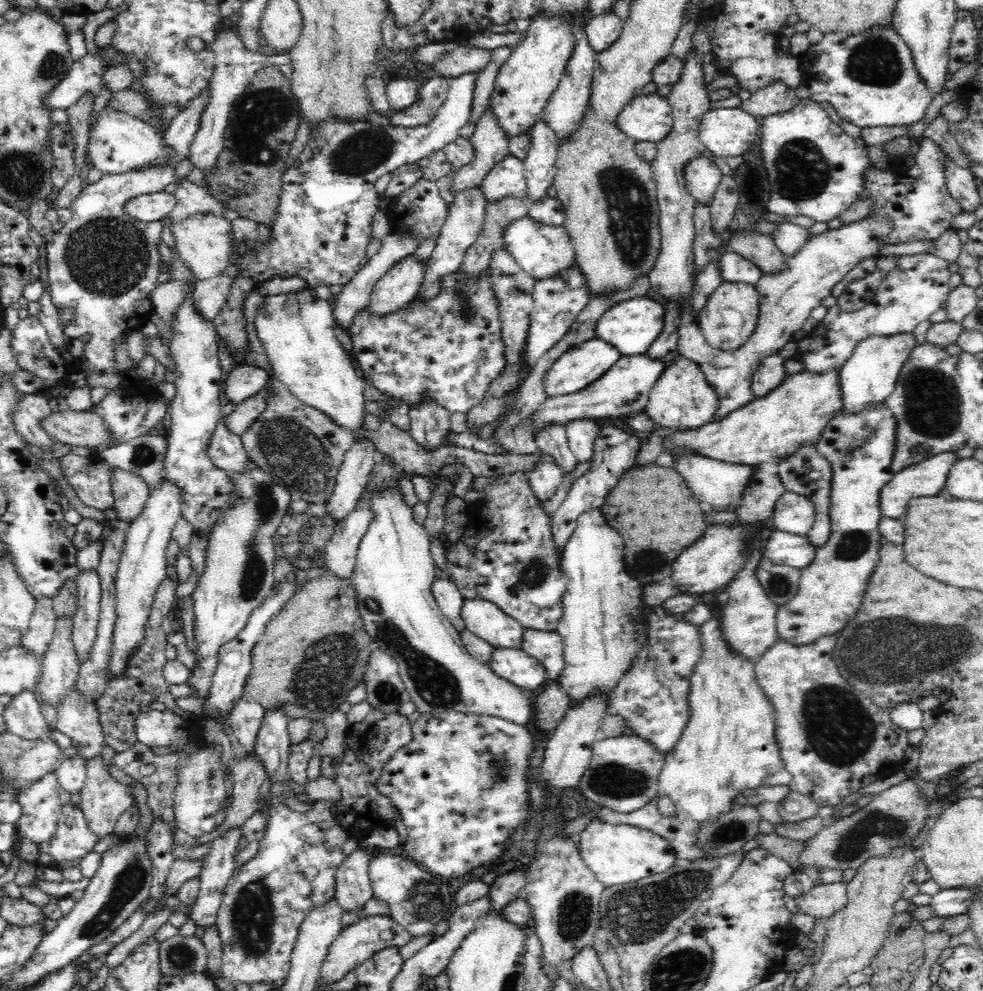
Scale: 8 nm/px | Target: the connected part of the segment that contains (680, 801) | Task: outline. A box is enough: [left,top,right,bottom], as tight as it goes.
[596,604,792,861]

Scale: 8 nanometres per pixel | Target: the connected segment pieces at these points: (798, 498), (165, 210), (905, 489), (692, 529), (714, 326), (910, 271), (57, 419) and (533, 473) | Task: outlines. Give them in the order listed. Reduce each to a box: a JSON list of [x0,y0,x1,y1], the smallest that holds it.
[[771,492,815,536],[123,191,176,222],[880,451,957,519],[601,462,709,584],[697,282,759,351],[793,253,951,374],[41,410,111,450],[528,452,563,503]]

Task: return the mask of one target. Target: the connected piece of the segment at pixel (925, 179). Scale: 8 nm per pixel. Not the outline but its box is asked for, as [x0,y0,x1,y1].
[859,138,963,245]

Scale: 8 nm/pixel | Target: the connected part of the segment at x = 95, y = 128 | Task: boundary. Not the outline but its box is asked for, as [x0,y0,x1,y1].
[87,106,174,174]

